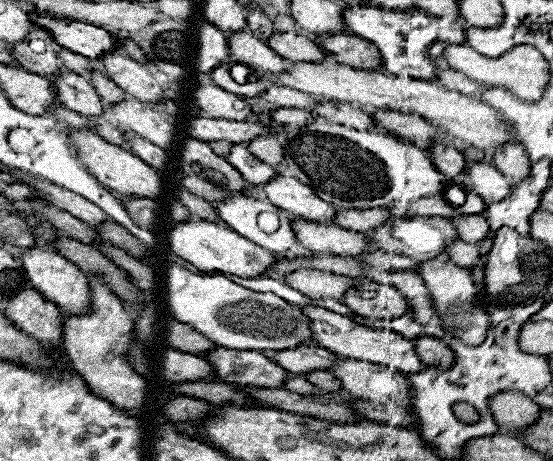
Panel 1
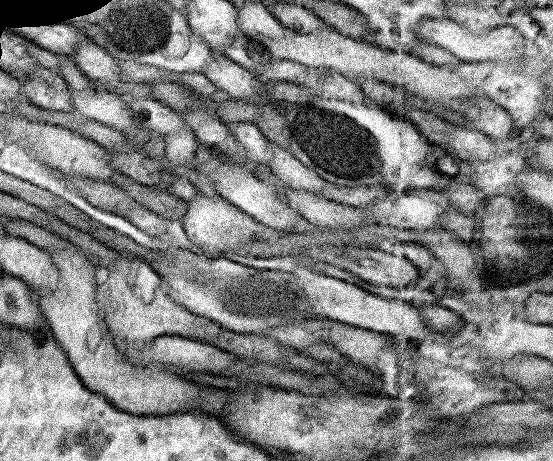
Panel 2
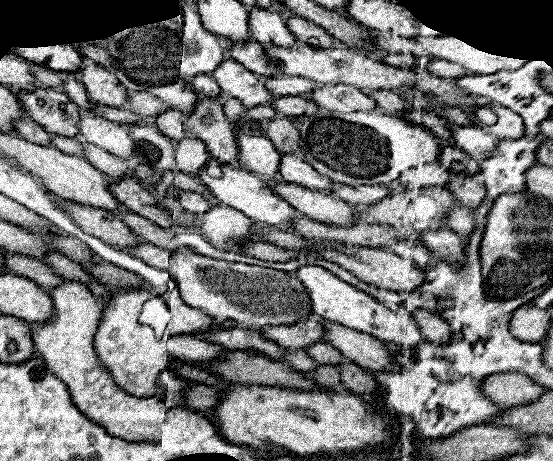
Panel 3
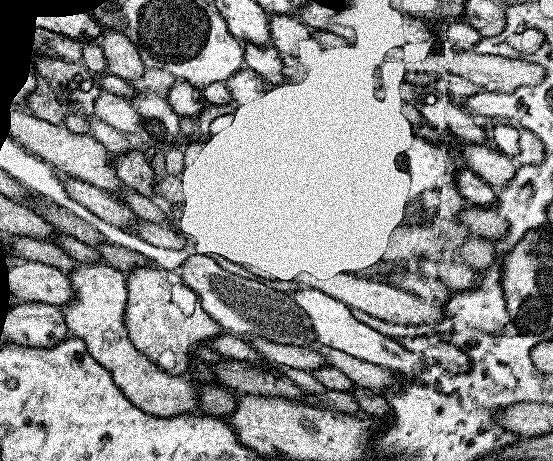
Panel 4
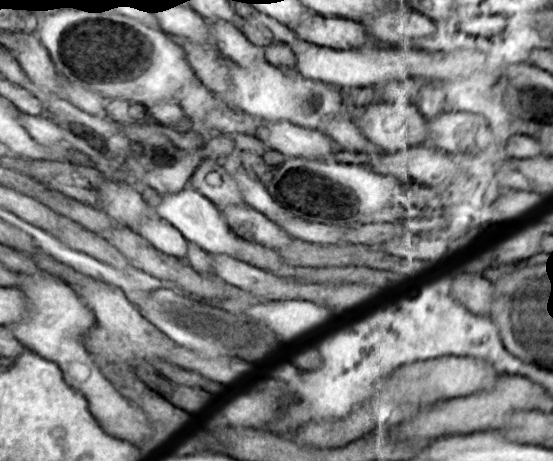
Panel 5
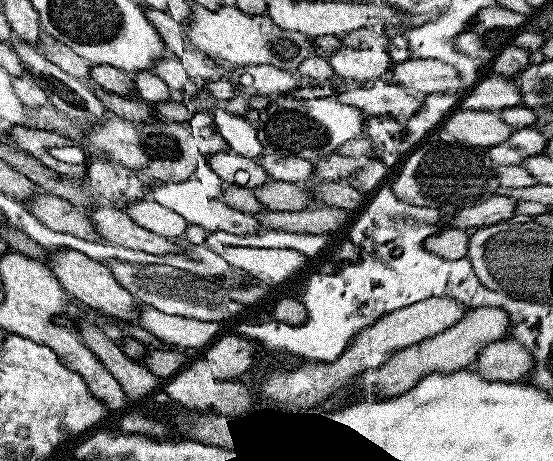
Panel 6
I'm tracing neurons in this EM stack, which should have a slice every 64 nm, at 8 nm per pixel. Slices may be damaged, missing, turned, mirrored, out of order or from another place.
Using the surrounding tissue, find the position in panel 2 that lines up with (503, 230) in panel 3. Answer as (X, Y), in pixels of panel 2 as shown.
(494, 226)

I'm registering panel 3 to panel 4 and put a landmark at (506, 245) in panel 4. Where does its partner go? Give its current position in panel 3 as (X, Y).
(476, 205)

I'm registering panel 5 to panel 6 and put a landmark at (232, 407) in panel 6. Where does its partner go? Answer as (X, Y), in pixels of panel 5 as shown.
(248, 451)

